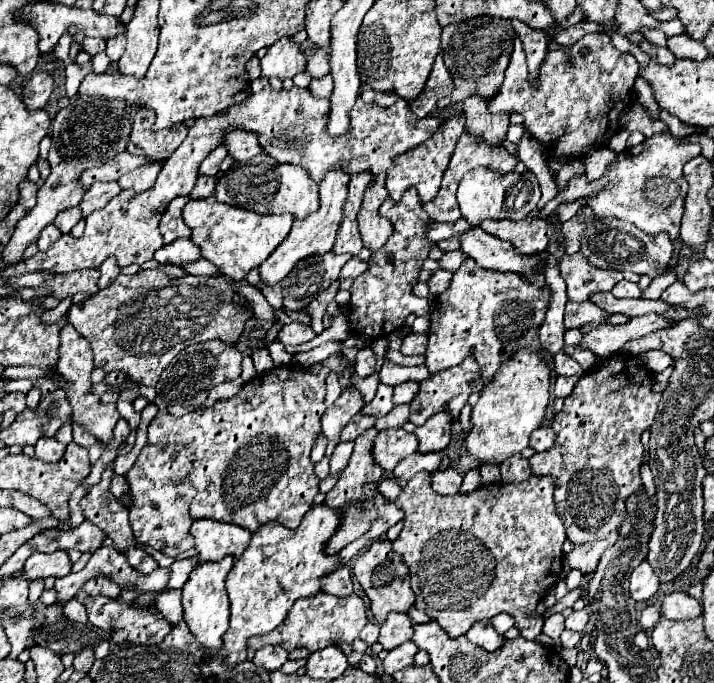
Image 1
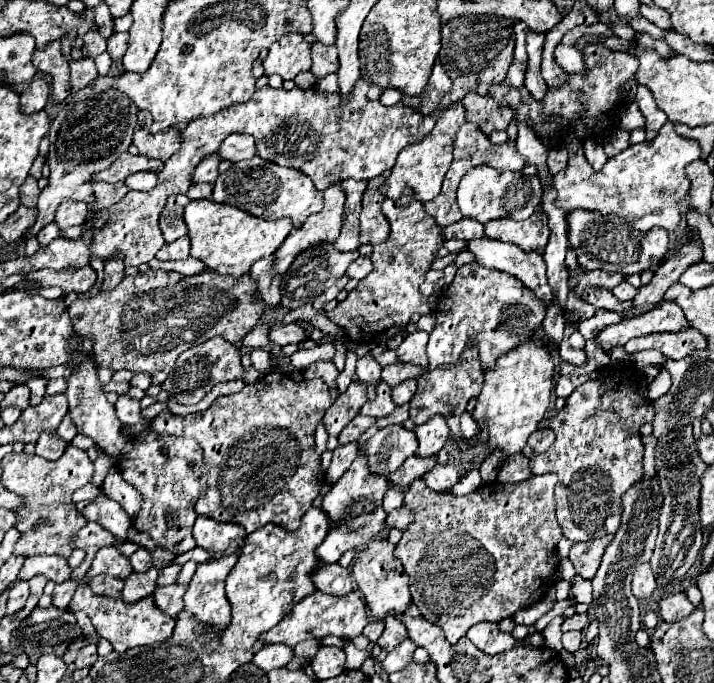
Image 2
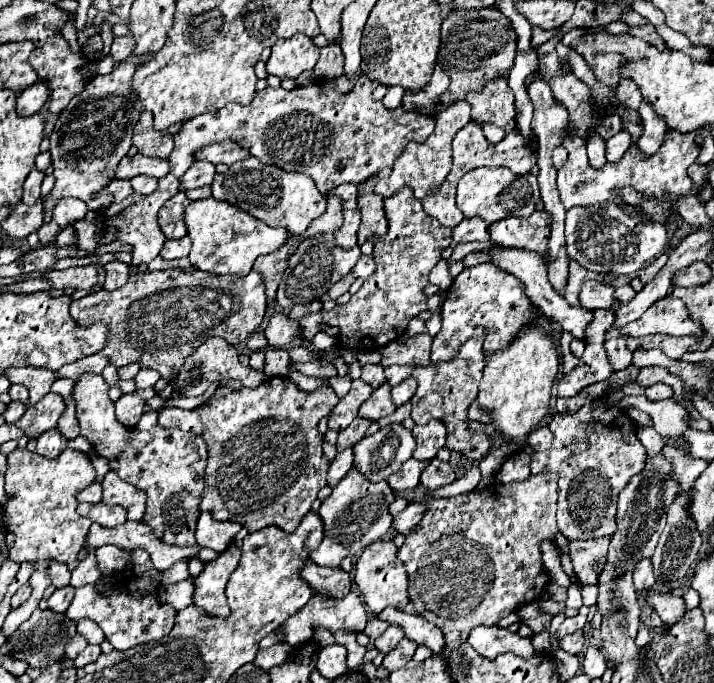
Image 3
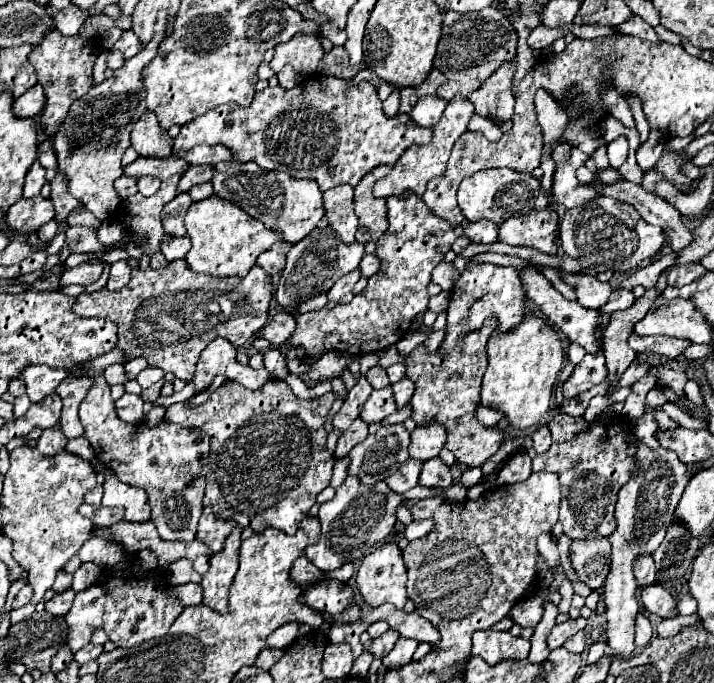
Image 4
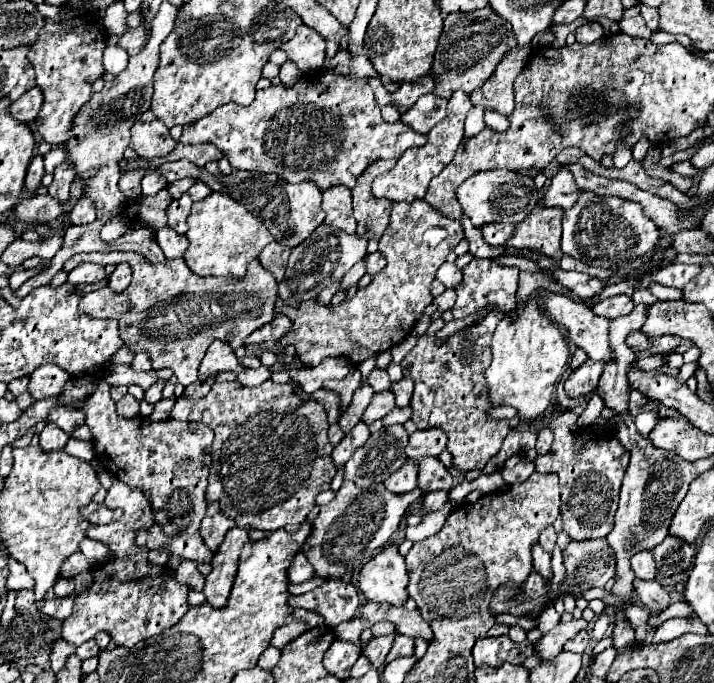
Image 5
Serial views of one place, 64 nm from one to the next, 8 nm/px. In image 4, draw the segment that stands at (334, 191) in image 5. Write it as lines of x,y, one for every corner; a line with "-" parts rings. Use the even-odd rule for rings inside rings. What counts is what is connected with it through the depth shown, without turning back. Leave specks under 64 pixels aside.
342,184
324,192
324,210
328,226
332,226
346,244
352,244
358,228
358,218
354,214
354,188

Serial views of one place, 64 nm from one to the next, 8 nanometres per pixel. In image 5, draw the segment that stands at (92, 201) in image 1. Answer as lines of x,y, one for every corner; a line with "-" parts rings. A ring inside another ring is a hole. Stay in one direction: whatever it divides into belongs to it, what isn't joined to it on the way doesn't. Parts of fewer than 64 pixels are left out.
136,170
136,172
128,172
128,174
120,176
120,190
124,192
124,196
128,200
134,200
142,194
140,182
144,176
146,176
146,170

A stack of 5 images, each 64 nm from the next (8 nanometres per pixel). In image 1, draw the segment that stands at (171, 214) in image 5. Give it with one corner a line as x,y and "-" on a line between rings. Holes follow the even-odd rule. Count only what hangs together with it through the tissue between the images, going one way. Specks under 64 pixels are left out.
178,196
176,200
172,200
166,208
166,212
162,214
162,220
160,220
160,232
164,236
164,244
170,244
174,242
176,238
182,238
182,236
190,236
190,228
186,226
186,222
182,220
182,208
186,206
190,198
188,196

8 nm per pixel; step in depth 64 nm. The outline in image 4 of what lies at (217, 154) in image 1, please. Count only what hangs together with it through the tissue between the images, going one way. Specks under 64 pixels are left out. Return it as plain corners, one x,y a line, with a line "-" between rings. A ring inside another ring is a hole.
190,166
190,170
178,182
178,192
188,192
196,184
210,182
210,178
212,178
210,166

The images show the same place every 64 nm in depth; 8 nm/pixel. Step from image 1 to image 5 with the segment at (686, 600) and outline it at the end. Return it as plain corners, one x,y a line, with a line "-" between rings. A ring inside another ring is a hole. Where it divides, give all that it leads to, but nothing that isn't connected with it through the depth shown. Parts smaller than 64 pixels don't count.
634,580
634,590
636,590
640,602
652,612
662,612
670,604
670,596
664,592
664,588
656,580
650,580
650,582

